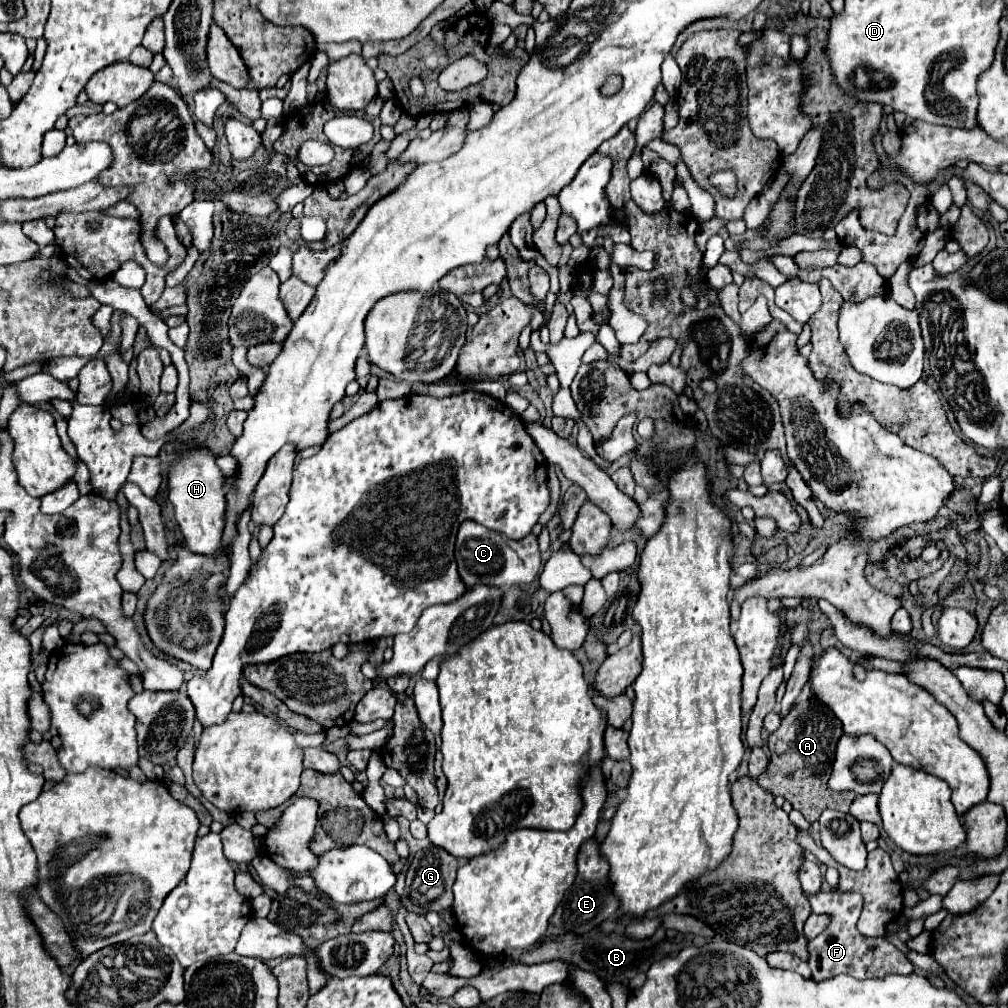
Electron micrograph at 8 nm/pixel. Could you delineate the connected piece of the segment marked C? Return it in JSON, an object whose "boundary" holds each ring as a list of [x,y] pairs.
{"boundary":[[[464,521],[456,535],[454,557],[458,563],[458,573],[466,587],[474,587],[478,583],[496,587],[496,589],[510,589],[512,585],[526,585],[536,579],[542,567],[542,557],[538,549],[536,535],[526,535],[524,539],[510,539],[498,531],[492,531],[480,523]]]}

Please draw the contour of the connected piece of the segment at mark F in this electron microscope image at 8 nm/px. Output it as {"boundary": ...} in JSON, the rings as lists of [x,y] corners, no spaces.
{"boundary":[[[816,891],[816,893],[806,893],[806,899],[814,913],[832,915],[830,927],[808,943],[808,951],[810,951],[808,965],[812,969],[814,981],[824,981],[840,973],[846,973],[854,979],[870,979],[870,977],[882,979],[892,973],[894,975],[914,973],[914,965],[906,959],[906,955],[898,947],[888,943],[886,937],[864,937],[858,933],[856,921],[862,911],[862,899],[858,899],[858,895],[836,893],[836,891],[830,891],[830,893]]]}

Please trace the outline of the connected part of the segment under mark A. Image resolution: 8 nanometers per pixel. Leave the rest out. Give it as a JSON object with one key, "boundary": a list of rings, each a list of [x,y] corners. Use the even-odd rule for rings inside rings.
{"boundary":[[[804,687],[798,699],[794,701],[794,707],[790,713],[782,719],[782,725],[770,733],[768,737],[768,749],[770,749],[770,765],[768,769],[758,777],[758,785],[776,795],[784,795],[786,801],[792,803],[794,809],[798,809],[808,823],[816,821],[822,809],[832,807],[836,811],[848,813],[850,803],[854,801],[854,791],[830,791],[826,787],[826,779],[830,775],[830,767],[834,761],[836,743],[842,735],[842,725],[822,703],[816,699],[810,699],[810,687]]]}

